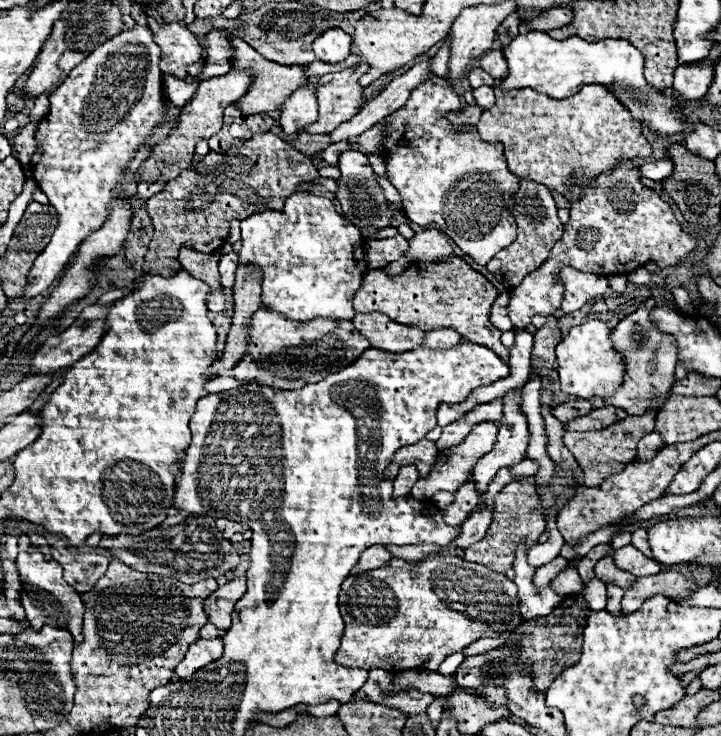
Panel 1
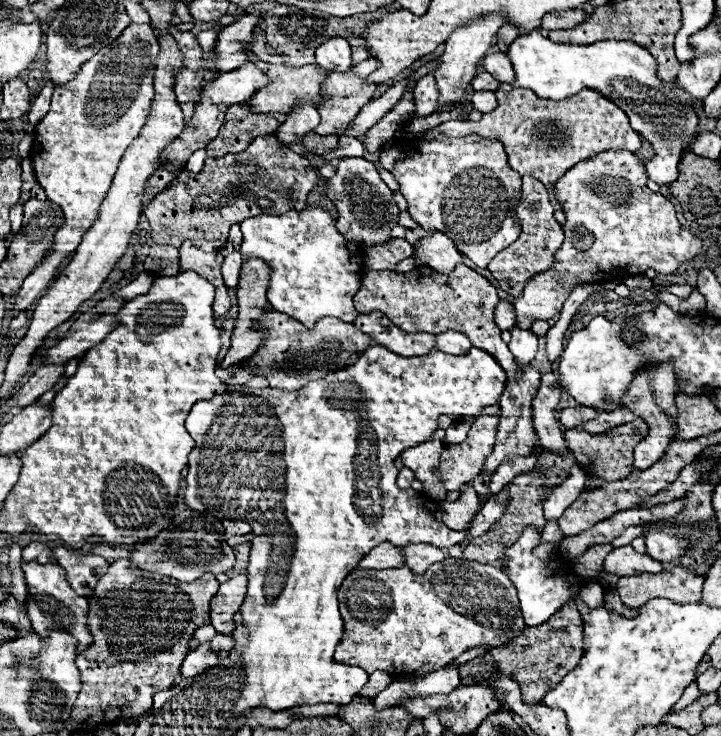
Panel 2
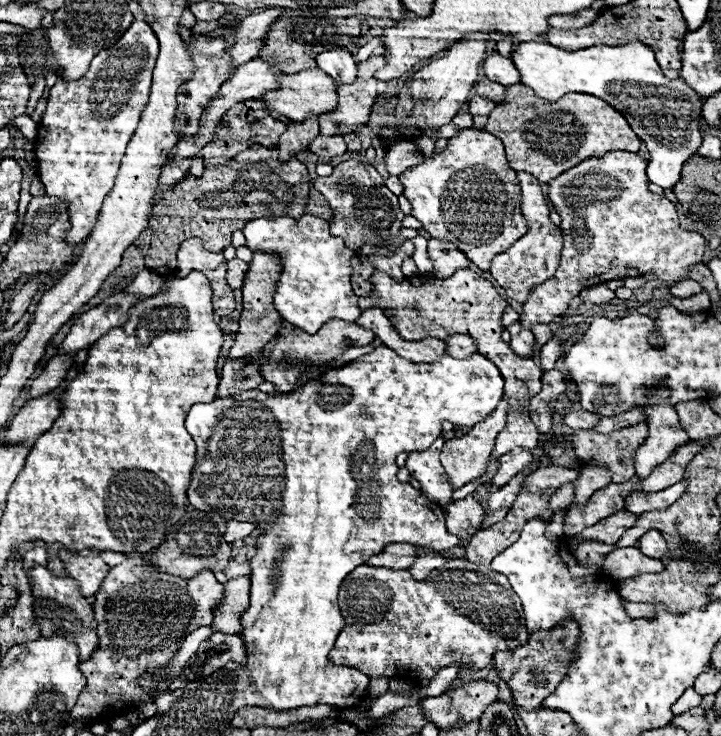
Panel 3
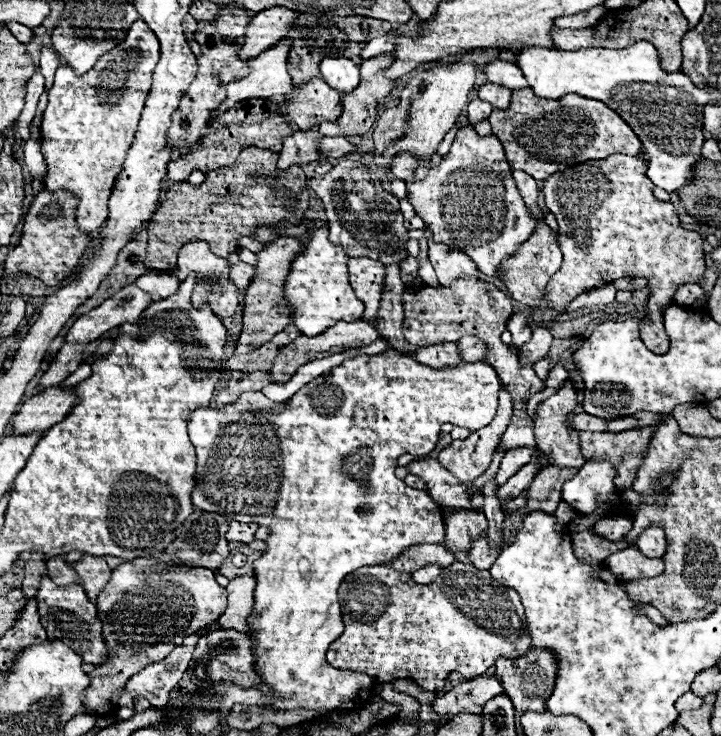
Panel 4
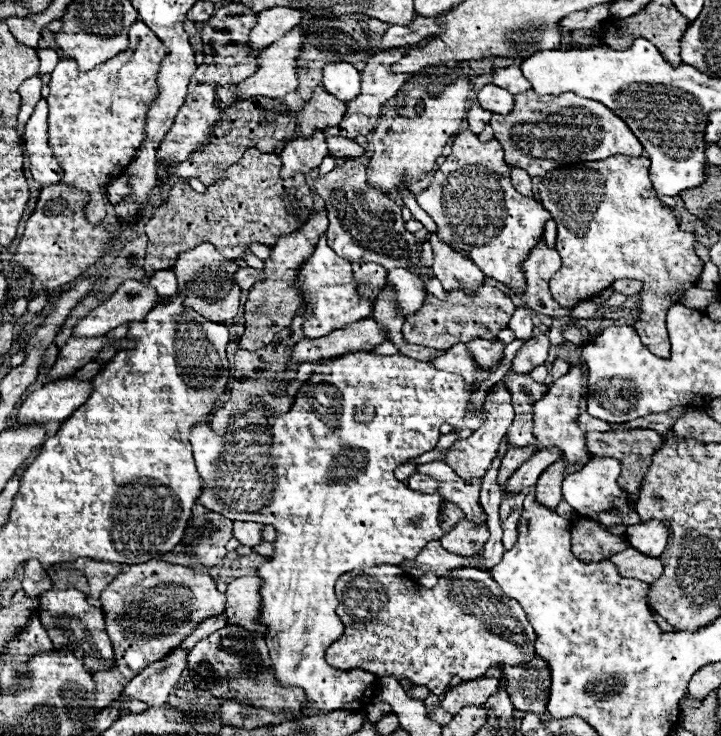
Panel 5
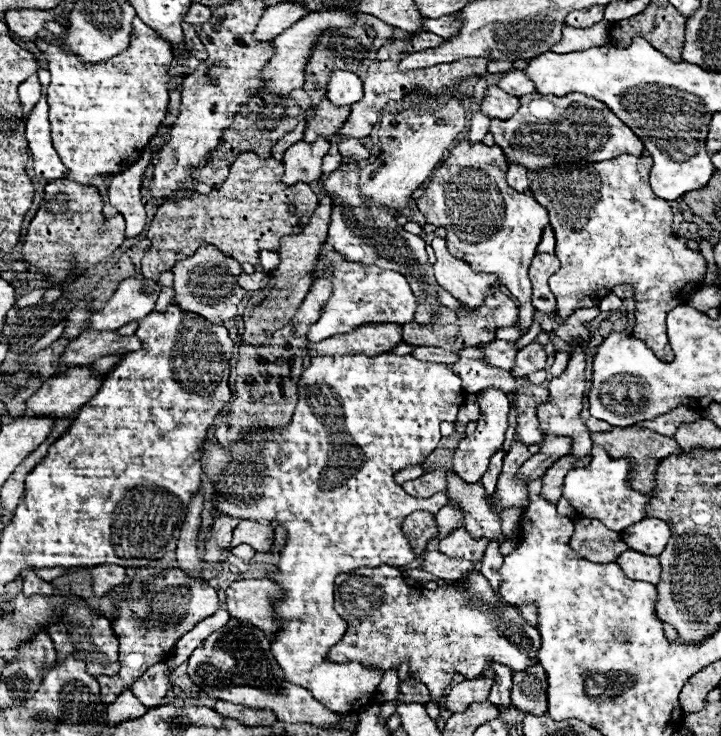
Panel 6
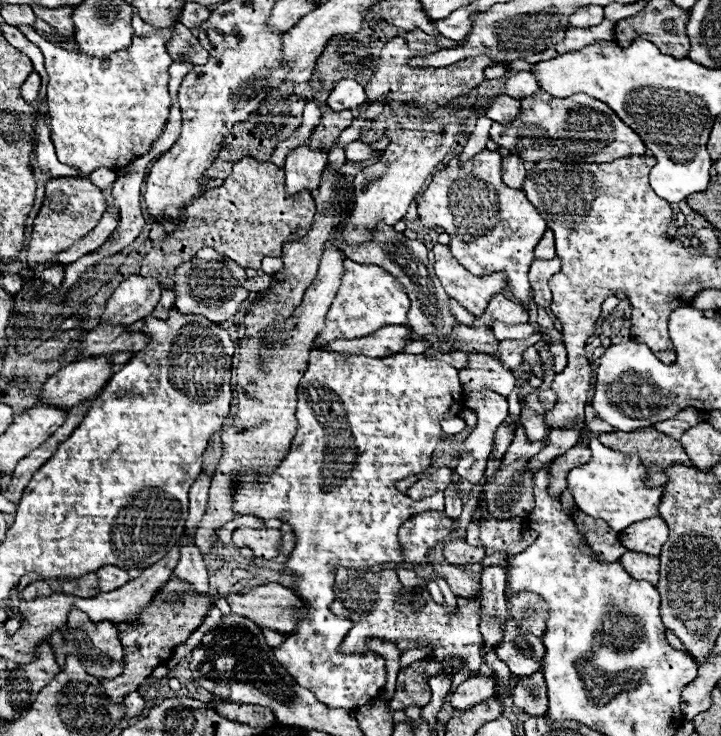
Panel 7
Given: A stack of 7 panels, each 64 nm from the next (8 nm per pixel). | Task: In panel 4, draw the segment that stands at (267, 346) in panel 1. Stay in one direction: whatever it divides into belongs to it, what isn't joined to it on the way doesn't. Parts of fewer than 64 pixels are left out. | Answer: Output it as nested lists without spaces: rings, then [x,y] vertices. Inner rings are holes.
[[[364,320],[340,322],[340,324],[332,326],[332,328],[328,328],[324,334],[318,334],[318,336],[314,336],[314,338],[308,338],[308,336],[302,334],[302,336],[298,336],[292,344],[288,344],[286,348],[280,350],[282,354],[280,354],[280,360],[278,360],[278,362],[280,362],[280,368],[282,368],[282,370],[272,372],[272,380],[274,380],[276,384],[284,384],[284,382],[288,382],[288,380],[292,378],[294,370],[296,370],[298,366],[306,364],[306,362],[320,360],[320,358],[326,358],[326,356],[332,356],[332,354],[340,354],[340,352],[346,352],[346,350],[352,350],[352,348],[364,348],[364,346],[376,342],[378,338],[380,338],[378,330],[376,330],[372,324],[364,322]]]

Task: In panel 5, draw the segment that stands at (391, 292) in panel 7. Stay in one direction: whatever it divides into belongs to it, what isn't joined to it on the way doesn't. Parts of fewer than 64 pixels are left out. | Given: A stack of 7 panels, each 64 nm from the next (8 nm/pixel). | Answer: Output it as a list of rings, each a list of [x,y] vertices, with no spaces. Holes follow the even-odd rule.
[[[326,236],[320,238],[320,242],[316,244],[316,250],[312,254],[312,258],[300,268],[296,286],[302,290],[304,300],[314,304],[314,316],[310,316],[304,322],[304,334],[310,340],[326,336],[328,332],[334,332],[334,328],[346,328],[352,322],[370,318],[372,312],[374,312],[374,306],[368,302],[368,298],[362,298],[362,294],[358,292],[358,282],[354,280],[352,264],[348,260],[340,258],[326,244]],[[394,268],[394,292],[396,292],[396,302],[400,308],[400,316],[408,318],[420,304],[424,302],[424,284],[418,276],[414,276],[410,270],[404,268]],[[352,302],[366,302],[366,308],[362,308],[362,304],[352,304]]]

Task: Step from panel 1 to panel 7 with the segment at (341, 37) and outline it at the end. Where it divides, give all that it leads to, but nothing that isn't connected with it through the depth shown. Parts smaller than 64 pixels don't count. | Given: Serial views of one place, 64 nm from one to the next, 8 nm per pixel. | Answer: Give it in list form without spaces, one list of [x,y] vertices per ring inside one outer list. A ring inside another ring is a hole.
[[[342,80],[336,84],[336,88],[330,92],[328,98],[328,106],[334,112],[342,112],[344,108],[358,108],[362,106],[366,100],[364,88],[356,82],[356,80]]]

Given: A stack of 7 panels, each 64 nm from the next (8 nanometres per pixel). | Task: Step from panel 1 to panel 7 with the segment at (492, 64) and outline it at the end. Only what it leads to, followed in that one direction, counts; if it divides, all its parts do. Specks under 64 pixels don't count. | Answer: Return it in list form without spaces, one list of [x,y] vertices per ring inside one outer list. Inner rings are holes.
[[[518,72],[514,74],[508,82],[506,82],[506,94],[516,98],[516,100],[522,100],[522,98],[528,98],[532,94],[536,94],[540,90],[540,84],[538,80],[532,76],[532,72]]]

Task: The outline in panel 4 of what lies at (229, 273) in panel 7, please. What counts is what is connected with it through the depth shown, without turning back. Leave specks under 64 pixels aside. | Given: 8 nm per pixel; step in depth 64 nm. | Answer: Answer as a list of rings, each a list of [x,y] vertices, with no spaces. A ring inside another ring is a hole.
[[[190,242],[184,244],[178,252],[178,264],[174,268],[174,274],[180,280],[186,280],[188,274],[196,272],[200,276],[200,286],[202,288],[194,288],[192,294],[192,304],[196,304],[196,308],[200,308],[202,304],[210,306],[210,310],[218,316],[218,318],[230,318],[234,316],[234,312],[238,310],[238,288],[230,282],[230,262],[226,258],[220,258],[216,254],[212,254],[210,246],[206,242]]]

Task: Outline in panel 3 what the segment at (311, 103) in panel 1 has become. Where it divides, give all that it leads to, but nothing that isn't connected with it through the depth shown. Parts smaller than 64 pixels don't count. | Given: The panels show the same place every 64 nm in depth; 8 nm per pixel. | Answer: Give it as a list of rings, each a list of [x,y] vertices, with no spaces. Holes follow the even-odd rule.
[[[310,116],[306,122],[302,124],[292,124],[288,126],[288,130],[280,136],[280,162],[288,162],[290,158],[296,158],[300,152],[308,152],[312,140],[320,134],[316,132],[318,128],[318,118]]]

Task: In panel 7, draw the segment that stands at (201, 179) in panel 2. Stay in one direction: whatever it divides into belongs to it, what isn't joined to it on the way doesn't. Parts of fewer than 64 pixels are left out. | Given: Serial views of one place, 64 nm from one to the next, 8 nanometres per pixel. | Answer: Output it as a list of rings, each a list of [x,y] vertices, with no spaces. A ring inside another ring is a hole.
[[[244,158],[234,164],[232,174],[224,180],[224,184],[220,188],[210,188],[210,190],[202,192],[198,198],[192,200],[192,204],[188,204],[184,208],[186,222],[182,222],[180,228],[172,236],[168,236],[162,226],[152,224],[150,240],[154,246],[144,256],[140,274],[148,276],[148,278],[158,278],[164,290],[174,290],[174,270],[180,264],[192,260],[192,256],[204,246],[212,246],[216,252],[234,260],[242,268],[260,270],[260,264],[266,256],[282,258],[282,246],[286,242],[300,240],[304,236],[304,232],[308,232],[308,228],[312,226],[312,220],[314,220],[314,212],[316,212],[316,208],[314,208],[314,198],[310,192],[302,192],[296,196],[286,194],[284,172],[280,168],[276,168],[272,162],[258,162],[254,158]]]

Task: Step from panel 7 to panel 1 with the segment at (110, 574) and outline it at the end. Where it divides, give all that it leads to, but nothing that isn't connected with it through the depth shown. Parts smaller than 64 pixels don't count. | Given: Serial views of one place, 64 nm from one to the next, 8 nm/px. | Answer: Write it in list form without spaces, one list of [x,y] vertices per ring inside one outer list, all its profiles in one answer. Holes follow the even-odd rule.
[[[58,540],[52,546],[52,560],[62,564],[64,580],[80,594],[92,590],[92,584],[96,584],[96,580],[104,576],[110,562],[110,558],[102,554],[94,554],[94,552],[80,554],[74,548],[64,546],[62,540]]]

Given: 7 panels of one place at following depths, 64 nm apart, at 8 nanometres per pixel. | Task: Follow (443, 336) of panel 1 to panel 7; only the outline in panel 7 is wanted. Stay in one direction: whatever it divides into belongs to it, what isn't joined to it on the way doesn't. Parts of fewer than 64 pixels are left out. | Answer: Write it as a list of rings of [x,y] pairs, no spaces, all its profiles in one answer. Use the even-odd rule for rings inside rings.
[[[534,334],[530,338],[524,338],[524,340],[502,340],[500,342],[500,358],[498,362],[504,364],[506,368],[516,368],[518,364],[522,364],[522,354],[526,352],[528,346],[534,346],[542,336],[540,334]]]

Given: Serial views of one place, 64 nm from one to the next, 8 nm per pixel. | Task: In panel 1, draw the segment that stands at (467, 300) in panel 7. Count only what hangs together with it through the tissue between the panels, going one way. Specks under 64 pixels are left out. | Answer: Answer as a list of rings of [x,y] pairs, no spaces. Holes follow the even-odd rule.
[[[424,230],[424,232],[414,234],[414,238],[410,240],[410,250],[406,252],[406,256],[412,260],[440,262],[440,260],[448,260],[450,256],[454,256],[454,248],[442,232]]]

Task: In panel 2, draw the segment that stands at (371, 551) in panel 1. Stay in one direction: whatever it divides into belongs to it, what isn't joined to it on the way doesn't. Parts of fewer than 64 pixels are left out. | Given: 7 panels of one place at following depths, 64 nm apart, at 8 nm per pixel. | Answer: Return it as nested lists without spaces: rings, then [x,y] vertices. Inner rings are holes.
[[[380,544],[370,554],[366,554],[364,560],[360,560],[358,568],[396,568],[404,564],[406,564],[406,558],[400,546]]]

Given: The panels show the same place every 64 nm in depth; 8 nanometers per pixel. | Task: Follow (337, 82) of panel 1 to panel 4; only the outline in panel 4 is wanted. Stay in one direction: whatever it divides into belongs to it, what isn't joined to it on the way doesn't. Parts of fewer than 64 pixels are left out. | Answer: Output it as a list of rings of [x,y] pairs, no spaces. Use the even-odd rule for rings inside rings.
[[[392,54],[376,56],[376,58],[370,58],[370,60],[362,62],[362,66],[360,66],[362,78],[360,78],[358,88],[352,94],[344,94],[342,96],[344,110],[342,110],[342,114],[340,114],[340,118],[336,122],[320,124],[322,136],[362,136],[362,134],[366,134],[372,128],[372,124],[376,120],[376,108],[392,92],[392,88],[396,84],[396,78],[392,80],[392,78],[384,76],[384,68],[388,68],[390,64],[392,64]]]

